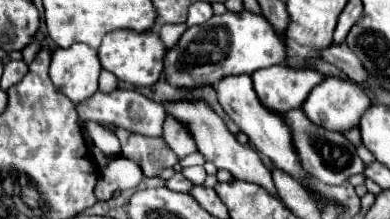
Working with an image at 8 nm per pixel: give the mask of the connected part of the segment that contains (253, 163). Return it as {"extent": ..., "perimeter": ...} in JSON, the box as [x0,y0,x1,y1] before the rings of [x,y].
{"extent":[163,101,277,197],"perimeter":[[[171,101],[171,103],[163,103],[165,111],[175,117],[181,119],[181,123],[187,127],[187,131],[191,131],[191,137],[195,139],[197,151],[205,157],[205,161],[211,161],[217,169],[227,169],[233,173],[235,179],[241,181],[251,181],[251,183],[259,183],[261,187],[265,187],[273,197],[277,197],[277,189],[273,185],[271,173],[269,169],[263,165],[263,161],[259,159],[259,153],[249,147],[249,145],[241,145],[227,129],[225,121],[205,103],[205,101]]]}

